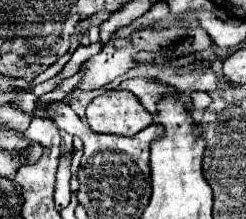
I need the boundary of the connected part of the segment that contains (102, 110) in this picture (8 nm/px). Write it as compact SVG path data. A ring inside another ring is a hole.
M106 91L86 107L88 125L96 133L134 135L154 119L130 91Z

